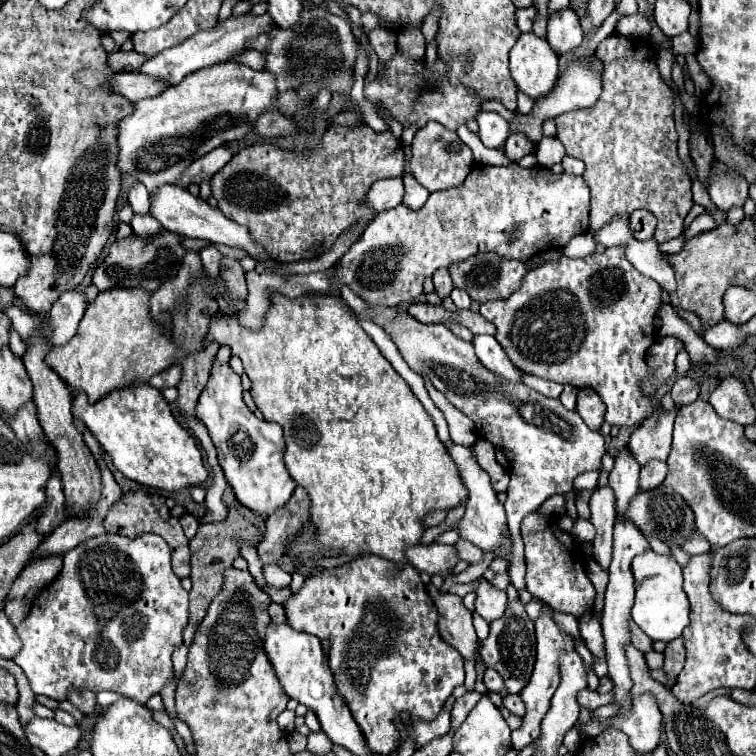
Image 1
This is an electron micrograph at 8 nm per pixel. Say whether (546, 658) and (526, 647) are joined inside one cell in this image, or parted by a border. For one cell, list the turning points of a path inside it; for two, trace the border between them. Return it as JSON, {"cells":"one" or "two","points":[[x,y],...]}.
{"cells":"two","points":[[520,695],[520,692],[528,685],[528,682],[530,682],[532,672],[534,671],[534,664],[536,663],[537,640],[533,621]]}

